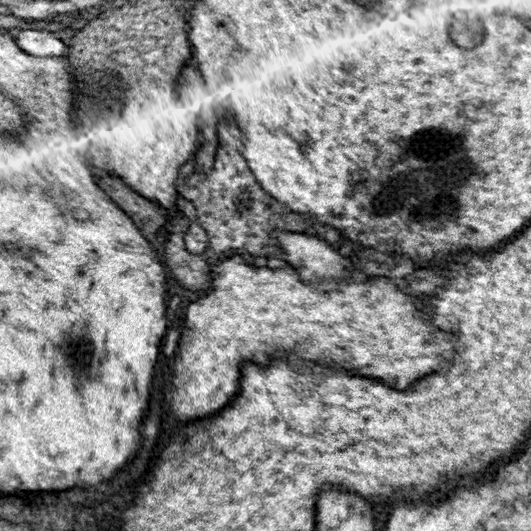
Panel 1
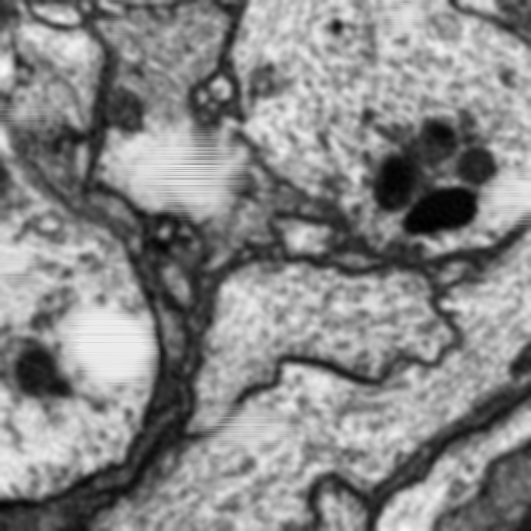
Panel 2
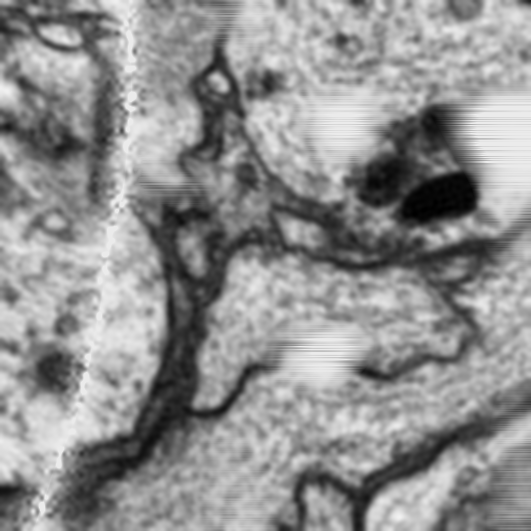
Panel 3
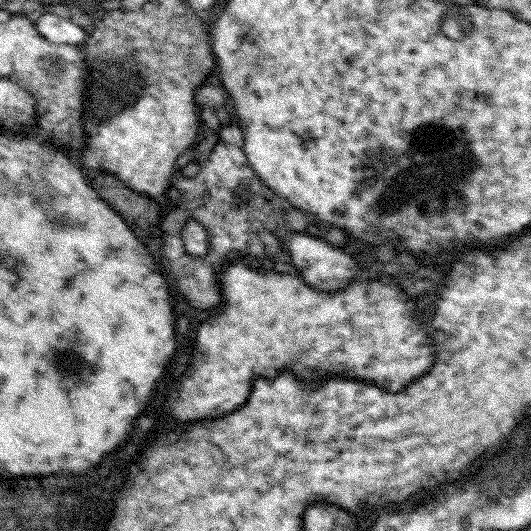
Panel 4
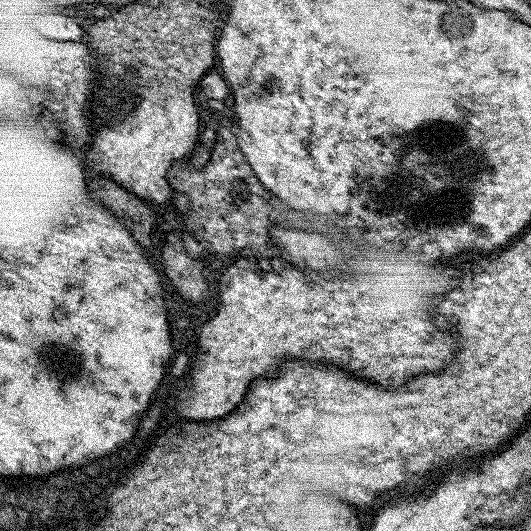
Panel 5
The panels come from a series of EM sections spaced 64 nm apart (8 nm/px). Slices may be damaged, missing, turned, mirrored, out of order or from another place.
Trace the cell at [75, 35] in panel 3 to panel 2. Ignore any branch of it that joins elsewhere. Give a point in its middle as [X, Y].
[57, 14]

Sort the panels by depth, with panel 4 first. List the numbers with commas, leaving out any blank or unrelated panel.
4, 1, 5, 3, 2

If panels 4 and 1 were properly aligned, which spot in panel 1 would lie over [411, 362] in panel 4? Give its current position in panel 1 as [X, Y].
[415, 361]

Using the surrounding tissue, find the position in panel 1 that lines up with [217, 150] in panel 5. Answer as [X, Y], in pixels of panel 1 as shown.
[219, 155]

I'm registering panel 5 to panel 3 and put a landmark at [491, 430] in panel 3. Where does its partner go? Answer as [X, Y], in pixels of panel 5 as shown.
[497, 451]

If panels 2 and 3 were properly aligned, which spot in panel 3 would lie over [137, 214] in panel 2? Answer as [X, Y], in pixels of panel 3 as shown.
[153, 189]

